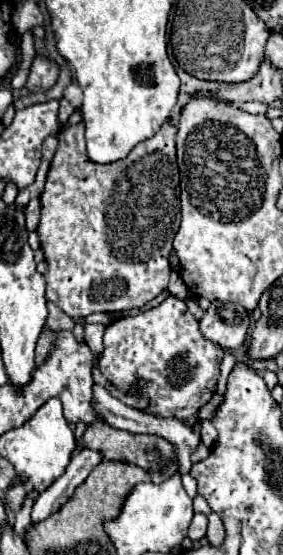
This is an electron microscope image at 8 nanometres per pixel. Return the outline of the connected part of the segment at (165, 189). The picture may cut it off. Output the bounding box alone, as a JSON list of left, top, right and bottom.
[37,122,181,320]

